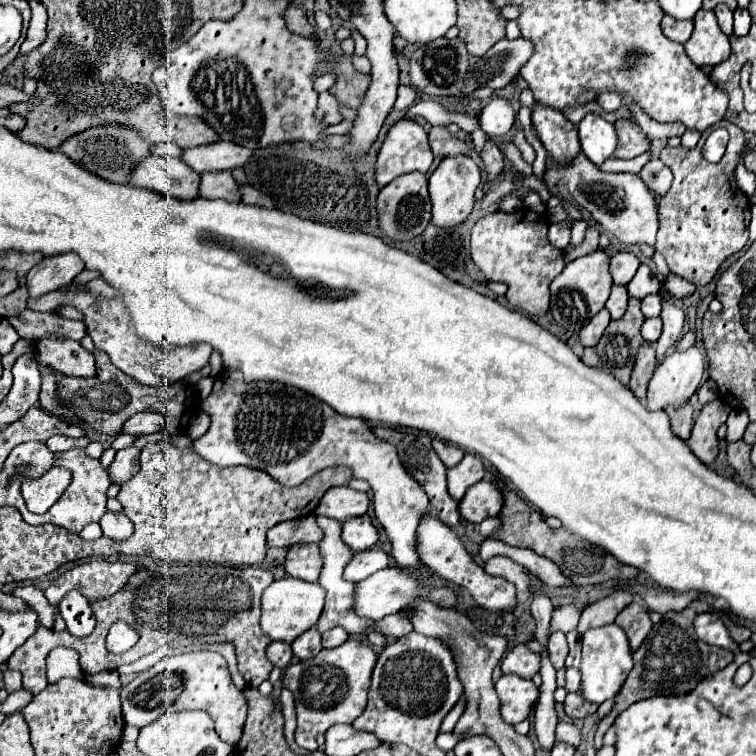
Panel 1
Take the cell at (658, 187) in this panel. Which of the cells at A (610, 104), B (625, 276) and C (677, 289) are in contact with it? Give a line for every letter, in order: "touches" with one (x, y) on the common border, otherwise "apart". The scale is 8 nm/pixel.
A: apart
B: apart
C: apart

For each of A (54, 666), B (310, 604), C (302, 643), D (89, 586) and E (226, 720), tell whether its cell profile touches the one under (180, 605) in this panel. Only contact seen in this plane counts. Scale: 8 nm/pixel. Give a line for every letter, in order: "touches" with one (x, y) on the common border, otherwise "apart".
A: touches (63, 647)
B: touches (261, 612)
C: apart
D: touches (119, 590)
E: touches (101, 671)

